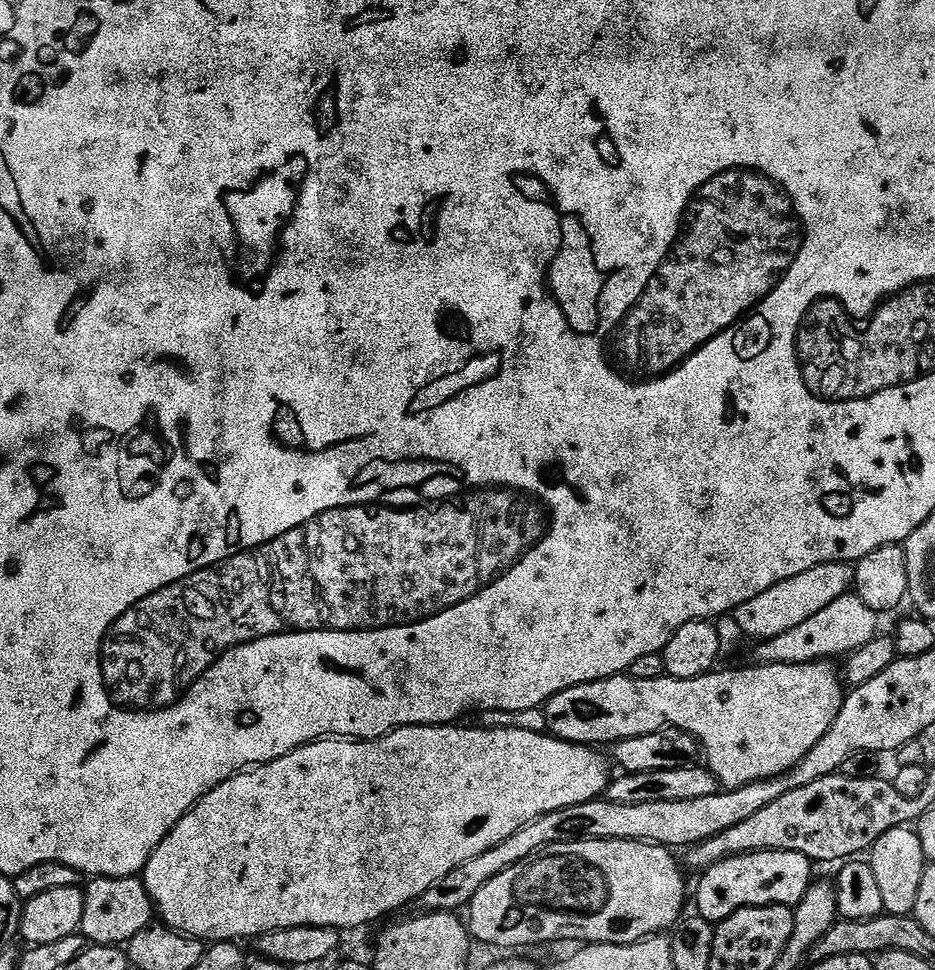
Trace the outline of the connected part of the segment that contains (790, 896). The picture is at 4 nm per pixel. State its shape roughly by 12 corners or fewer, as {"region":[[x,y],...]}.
{"region":[[797,852],[705,868],[695,911],[715,926],[750,906],[795,906],[814,882]]}

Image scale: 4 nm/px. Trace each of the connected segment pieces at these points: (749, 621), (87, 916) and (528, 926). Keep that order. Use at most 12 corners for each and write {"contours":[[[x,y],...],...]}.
{"contours":[[[823,564],[732,613],[754,642],[792,630],[847,595],[855,569]],[[98,876],[83,889],[80,932],[127,945],[154,920],[140,876]],[[663,844],[546,846],[466,909],[473,941],[639,944],[680,923]]]}

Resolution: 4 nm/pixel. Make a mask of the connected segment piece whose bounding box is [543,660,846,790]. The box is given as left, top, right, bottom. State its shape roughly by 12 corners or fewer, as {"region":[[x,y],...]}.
{"region":[[757,663],[689,680],[621,674],[554,694],[571,744],[677,728],[721,789],[822,742],[841,669]]}

